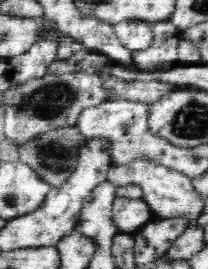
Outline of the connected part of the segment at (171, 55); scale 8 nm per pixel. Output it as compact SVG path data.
M170 20L152 25L153 43L145 51L133 51L137 69L161 73L177 67L178 45L182 39L180 30Z

